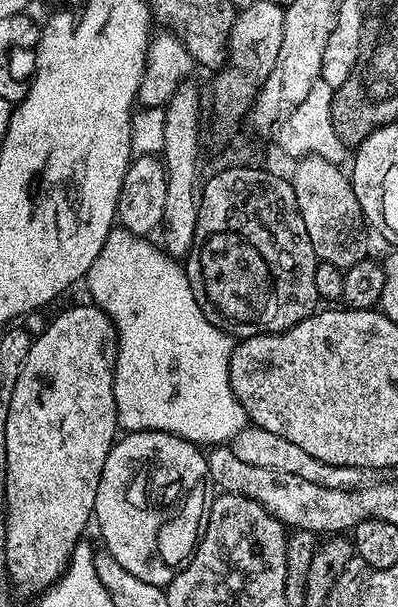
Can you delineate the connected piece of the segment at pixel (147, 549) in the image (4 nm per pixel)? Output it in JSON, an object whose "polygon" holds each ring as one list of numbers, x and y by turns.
{"polygon":[[134,431,117,438,106,457,106,465,98,481,94,523,100,526,100,535,104,538,103,550,110,552,114,561,126,569,126,573,134,573,134,577,155,587,167,588,168,582,196,550,202,534,206,500,209,498,204,488,207,474,205,452,181,435,172,435,169,431]]}

